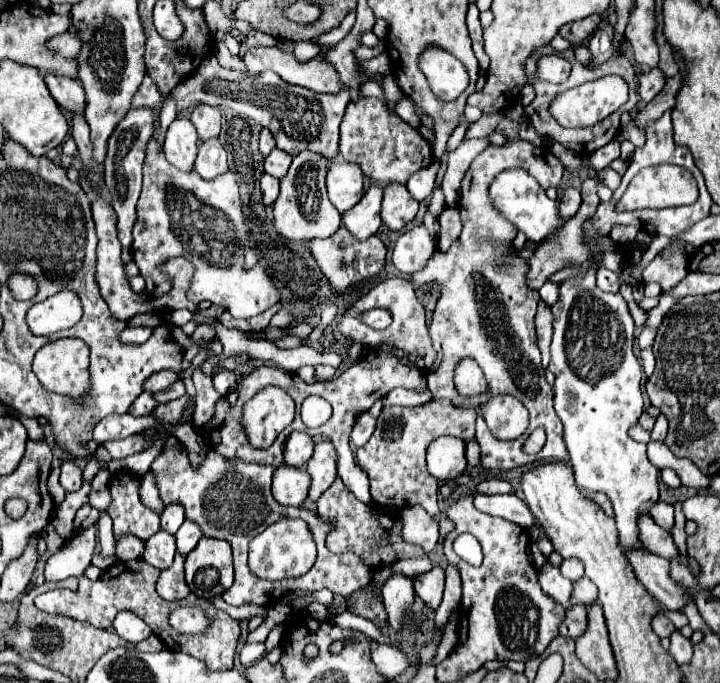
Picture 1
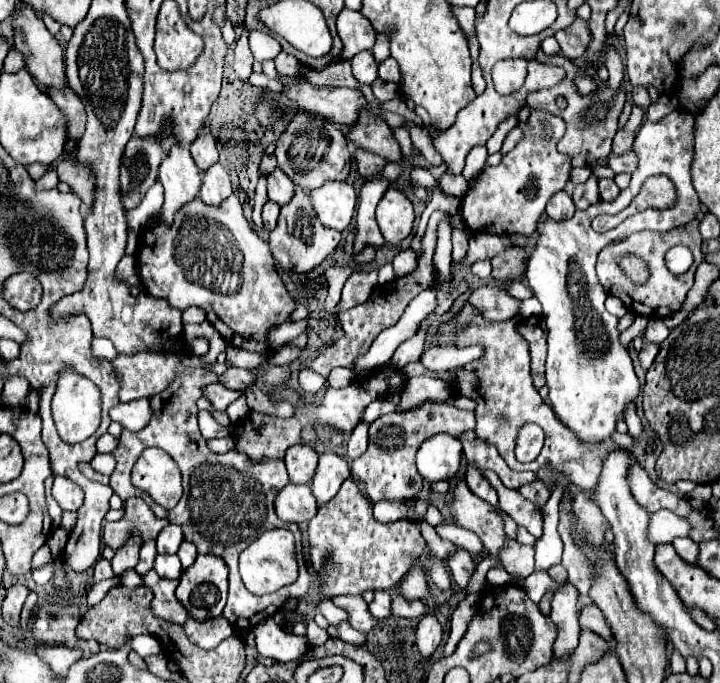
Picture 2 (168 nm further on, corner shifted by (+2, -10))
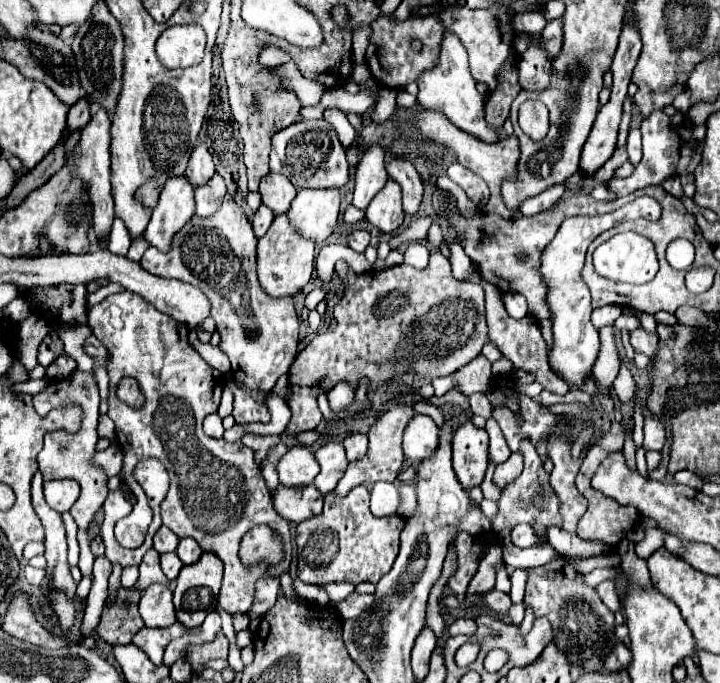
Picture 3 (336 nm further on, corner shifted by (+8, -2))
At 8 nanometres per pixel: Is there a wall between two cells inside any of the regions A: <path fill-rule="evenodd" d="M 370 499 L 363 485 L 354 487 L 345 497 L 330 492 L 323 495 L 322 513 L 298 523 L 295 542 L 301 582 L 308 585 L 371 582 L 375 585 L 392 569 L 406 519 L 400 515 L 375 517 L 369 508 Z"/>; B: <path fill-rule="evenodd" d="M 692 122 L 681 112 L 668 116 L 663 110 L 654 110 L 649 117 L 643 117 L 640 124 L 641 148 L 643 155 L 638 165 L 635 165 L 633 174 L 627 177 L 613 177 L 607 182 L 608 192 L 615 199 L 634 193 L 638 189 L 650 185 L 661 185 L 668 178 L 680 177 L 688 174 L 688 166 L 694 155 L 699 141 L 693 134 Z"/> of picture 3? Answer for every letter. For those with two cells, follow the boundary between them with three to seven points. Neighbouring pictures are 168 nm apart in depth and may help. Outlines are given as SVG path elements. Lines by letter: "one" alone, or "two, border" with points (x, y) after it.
A: one
B: one

